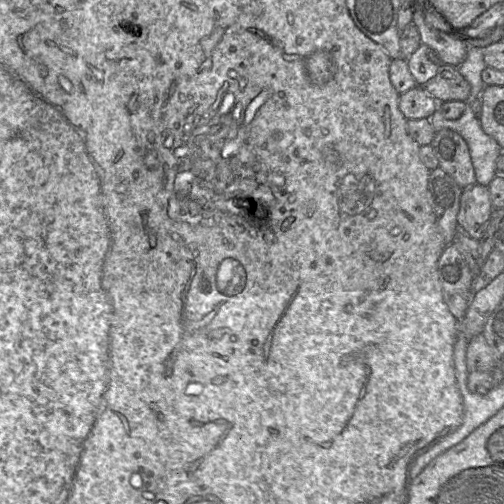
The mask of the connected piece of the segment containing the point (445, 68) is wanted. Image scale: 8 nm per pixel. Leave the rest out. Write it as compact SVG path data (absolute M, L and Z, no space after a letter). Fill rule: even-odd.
M441 64L435 77L424 88L438 103L447 101L467 101L471 86L461 75L458 67Z

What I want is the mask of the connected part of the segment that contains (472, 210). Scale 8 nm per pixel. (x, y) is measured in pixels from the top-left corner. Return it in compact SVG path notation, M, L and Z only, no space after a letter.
M475 183L464 188L457 216L458 230L479 240L489 225L493 211L488 186Z

